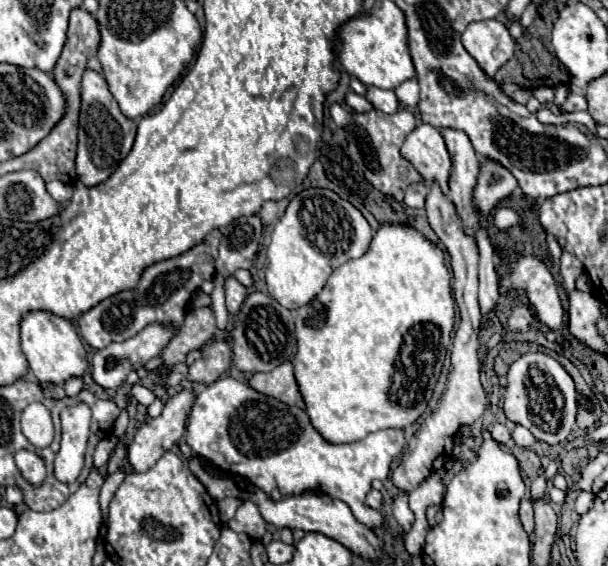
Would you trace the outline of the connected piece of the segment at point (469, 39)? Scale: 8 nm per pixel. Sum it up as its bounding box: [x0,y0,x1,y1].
[462,19,514,77]

